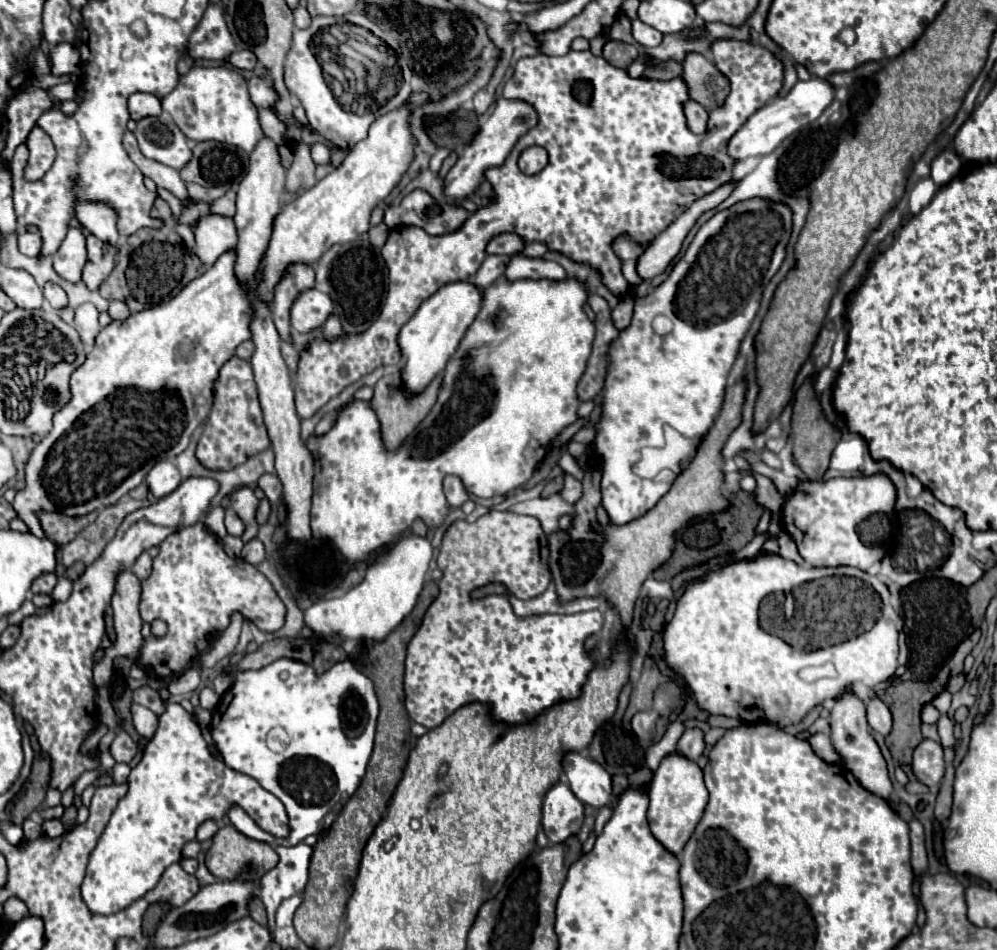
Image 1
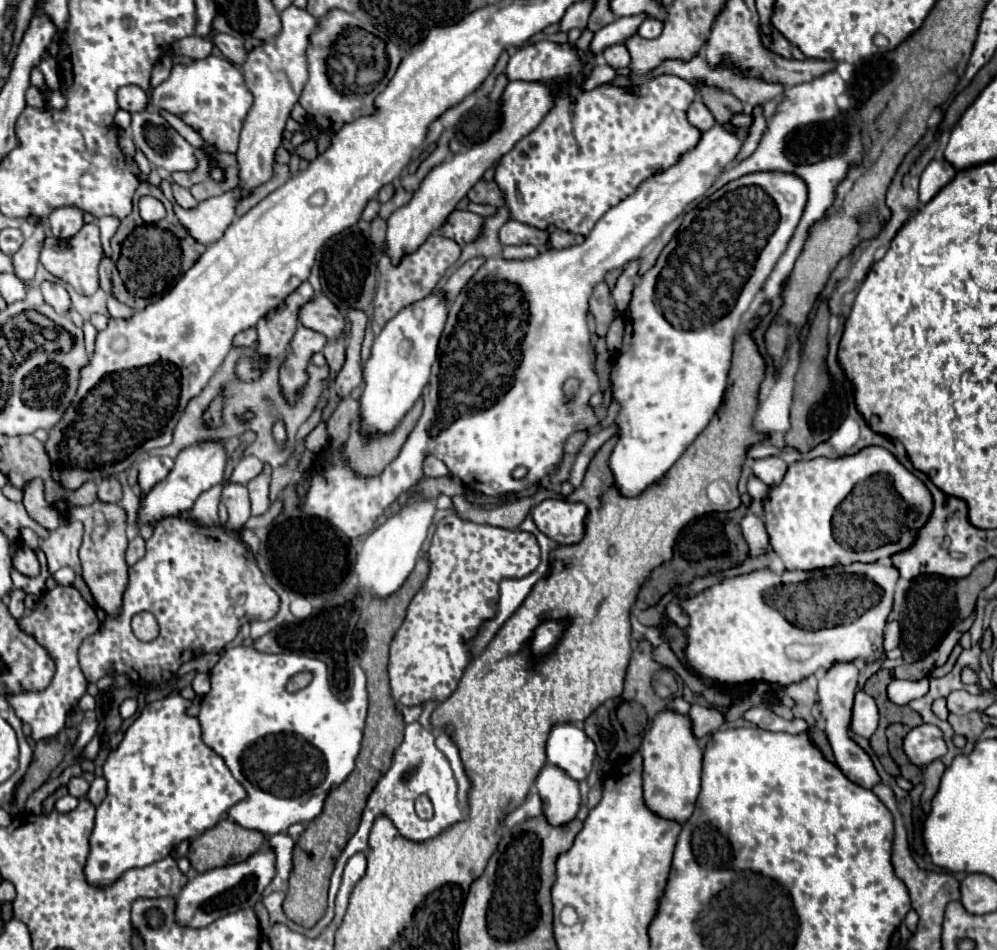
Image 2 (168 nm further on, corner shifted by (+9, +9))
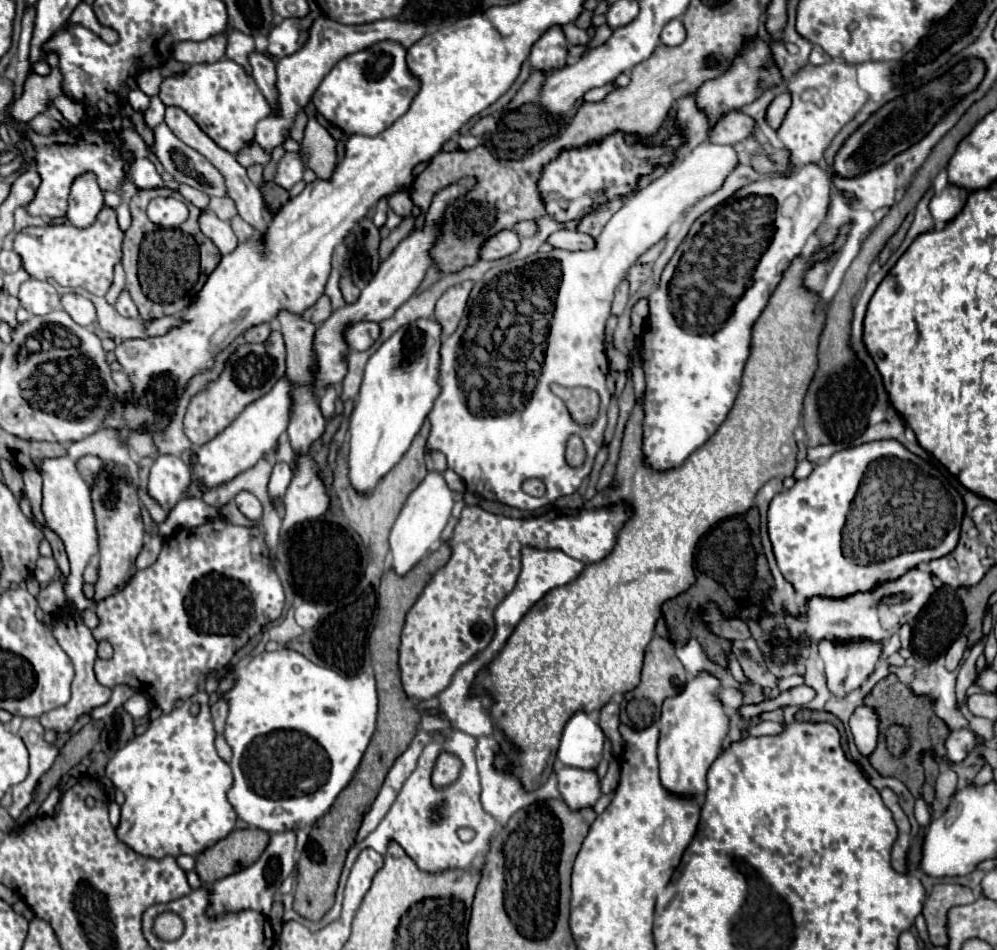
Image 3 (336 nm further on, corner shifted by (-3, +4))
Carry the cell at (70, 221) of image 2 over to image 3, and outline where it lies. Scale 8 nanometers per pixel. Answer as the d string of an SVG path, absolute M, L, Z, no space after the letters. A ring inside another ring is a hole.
M84 172L78 178L74 178L70 186L70 208L68 208L68 220L78 226L86 228L94 224L100 208L104 206L102 190L96 182L96 176L92 172Z

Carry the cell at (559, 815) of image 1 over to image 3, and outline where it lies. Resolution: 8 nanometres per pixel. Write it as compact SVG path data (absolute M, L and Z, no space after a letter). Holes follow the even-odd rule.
M568 766L558 772L558 790L562 800L570 808L594 806L596 800L602 796L596 770L582 770Z

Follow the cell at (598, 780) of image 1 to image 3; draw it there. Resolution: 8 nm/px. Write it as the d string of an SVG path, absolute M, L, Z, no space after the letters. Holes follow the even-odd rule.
M576 712L560 740L558 748L558 760L564 766L576 766L576 768L596 768L602 758L602 744L604 744L604 732L596 722L588 718L586 712Z

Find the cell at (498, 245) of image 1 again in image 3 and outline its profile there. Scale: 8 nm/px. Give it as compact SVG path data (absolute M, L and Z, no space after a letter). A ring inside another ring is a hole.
M558 230L548 238L548 242L554 248L564 248L564 250L592 250L594 248L594 238L578 230Z

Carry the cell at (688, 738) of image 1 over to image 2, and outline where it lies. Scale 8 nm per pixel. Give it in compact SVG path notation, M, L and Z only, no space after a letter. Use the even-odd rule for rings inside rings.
M692 705L688 717L690 717L692 733L696 739L700 739L712 731L718 731L724 725L724 715L720 711L714 711L714 709L708 709L702 705Z

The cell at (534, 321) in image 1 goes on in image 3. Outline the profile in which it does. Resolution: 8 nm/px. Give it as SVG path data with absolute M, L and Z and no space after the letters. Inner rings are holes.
M702 142L698 148L694 148L680 164L674 164L664 176L660 176L658 180L650 182L646 188L642 188L638 194L630 196L624 200L622 208L608 220L608 224L604 226L602 234L598 236L596 240L596 248L592 250L586 250L586 252L568 252L568 250L552 250L548 252L548 256L544 256L544 260L552 260L552 262L558 262L560 264L560 288L556 288L556 280L558 280L558 264L552 264L552 262L542 262L542 260L536 260L536 264L528 264L528 258L524 260L510 260L510 262L504 262L500 266L494 266L490 268L480 282L474 284L472 292L470 292L470 298L468 298L468 304L466 304L466 310L464 310L464 316L460 320L460 326L456 328L456 332L452 336L448 336L448 340L442 342L442 348L440 348L440 378L438 378L438 384L440 384L440 394L438 398L434 400L434 406L428 414L430 422L432 422L432 430L430 430L430 438L428 438L428 450L442 450L448 458L448 462L452 464L452 470L462 478L465 484L468 486L468 490L474 490L474 494L480 494L482 498L486 500L496 500L496 502L502 502L502 504L508 504L512 508L520 508L520 510L536 510L540 506L546 506L554 500L558 500L560 496L566 496L566 494L574 494L578 490L578 486L582 484L582 480L590 474L592 470L592 464L594 464L594 458L604 442L604 428L606 428L606 410L608 410L608 402L610 402L610 392L606 388L606 370L608 370L608 358L606 358L606 352L604 352L604 328L606 328L606 320L610 316L610 304L612 304L612 296L614 296L614 290L616 286L620 284L620 280L626 276L626 272L630 270L630 266L638 260L640 254L644 254L650 246L654 246L658 240L662 240L668 232L668 228L672 226L672 222L676 222L682 212L692 206L698 198L706 196L706 194L712 194L716 192L722 182L726 180L728 172L732 172L732 168L738 166L738 156L736 156L736 150L732 146L718 146L718 144L712 144L712 142ZM552 384L558 384L558 386L598 386L598 394L600 394L600 412L598 412L598 418L592 422L592 426L580 426L572 420L566 404L562 402L562 398L558 398L554 392L552 392ZM572 434L578 434L586 446L586 452L588 452L588 458L584 462L582 468L572 468L566 464L564 460L564 450L566 450L566 442ZM528 478L540 478L544 480L546 484L546 494L542 498L534 498L534 496L528 496L524 494L522 490L522 482L528 480Z

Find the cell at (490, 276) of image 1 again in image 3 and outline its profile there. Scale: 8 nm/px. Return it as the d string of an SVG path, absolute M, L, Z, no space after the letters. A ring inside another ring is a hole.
M462 282L462 284L446 290L440 296L440 300L436 302L434 320L442 326L442 340L448 338L456 330L456 326L464 314L470 290L472 290L472 282Z

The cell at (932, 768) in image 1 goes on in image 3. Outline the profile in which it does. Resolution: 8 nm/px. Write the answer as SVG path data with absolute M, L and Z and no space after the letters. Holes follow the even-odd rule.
M970 728L952 730L946 740L946 758L950 762L962 762L970 750L978 746L978 736Z

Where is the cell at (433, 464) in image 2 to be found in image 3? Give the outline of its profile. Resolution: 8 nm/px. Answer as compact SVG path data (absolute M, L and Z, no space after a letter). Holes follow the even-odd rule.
M438 450L434 452L426 452L426 468L428 470L438 470L438 472L444 472L446 470L446 456Z

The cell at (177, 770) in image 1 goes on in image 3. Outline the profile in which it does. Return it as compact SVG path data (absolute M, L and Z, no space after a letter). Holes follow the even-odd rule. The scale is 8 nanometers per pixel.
M198 692L192 698L188 698L180 708L152 720L144 734L136 736L116 752L116 756L106 766L106 776L126 796L120 826L116 830L118 838L124 844L148 858L164 858L168 854L198 856L202 850L214 846L218 840L226 838L234 830L236 812L226 798L226 792L232 786L232 772L230 766L216 754L214 740L216 730L210 716L208 694ZM192 704L200 706L196 716L190 712Z

